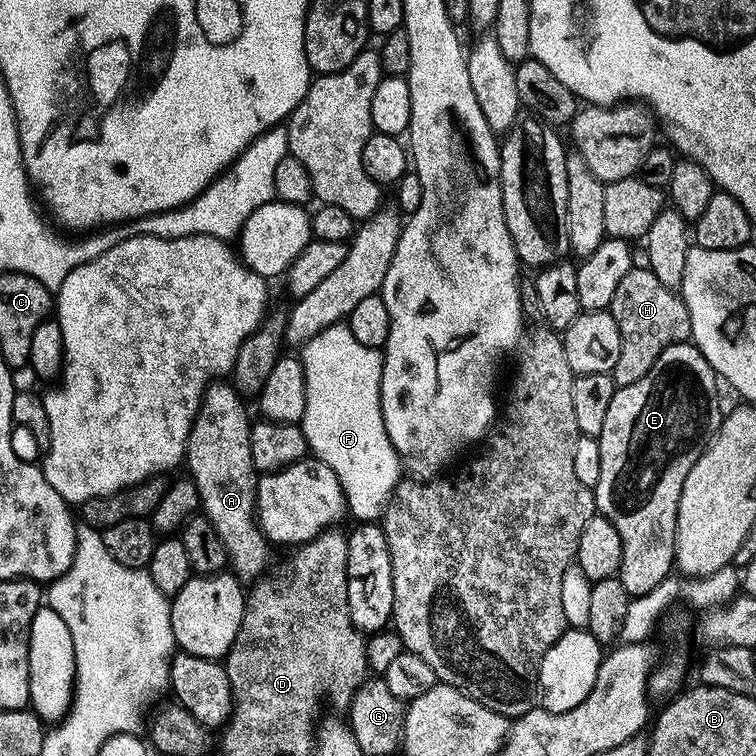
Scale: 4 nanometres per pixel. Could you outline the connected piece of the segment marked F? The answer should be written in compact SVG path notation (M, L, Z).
M339 322L306 341L299 349L298 359L306 378L306 410L302 427L311 455L326 462L326 466L338 474L338 482L346 497L346 508L353 521L379 521L402 479L402 461L386 434L380 405L383 355L375 348L362 346L347 323Z

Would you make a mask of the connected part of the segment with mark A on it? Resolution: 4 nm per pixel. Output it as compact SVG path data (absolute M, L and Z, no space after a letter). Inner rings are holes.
M231 383L209 384L188 435L186 468L188 464L187 475L198 486L203 515L208 517L214 530L218 530L218 538L222 538L226 546L231 571L241 581L252 582L265 571L270 542L260 531L256 518L258 473L250 458L252 424L243 403Z

